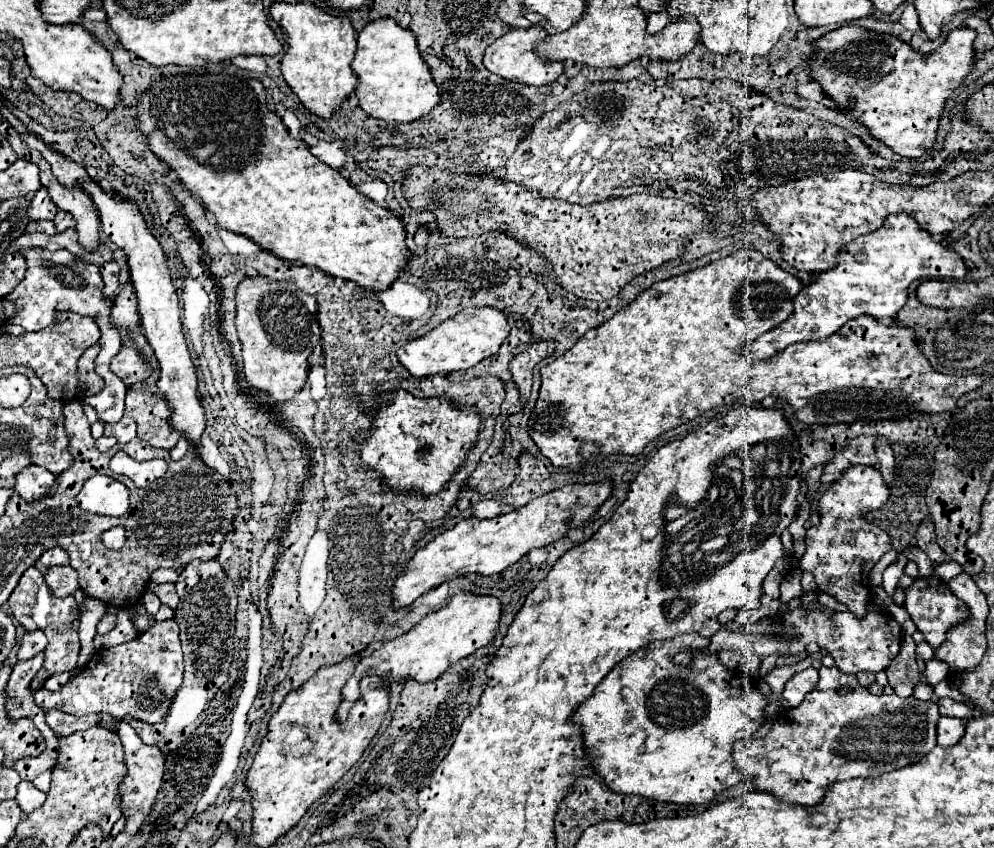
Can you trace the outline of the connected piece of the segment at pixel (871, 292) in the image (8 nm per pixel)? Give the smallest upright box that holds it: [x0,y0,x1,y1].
[744,214,966,360]

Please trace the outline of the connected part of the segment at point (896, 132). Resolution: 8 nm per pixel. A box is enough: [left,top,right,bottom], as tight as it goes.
[810,24,976,158]

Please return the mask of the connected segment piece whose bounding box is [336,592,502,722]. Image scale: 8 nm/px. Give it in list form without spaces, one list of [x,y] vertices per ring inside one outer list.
[[[464,592],[454,594],[444,608],[426,614],[410,632],[382,644],[370,656],[360,656],[356,660],[356,668],[346,686],[342,688],[342,702],[336,710],[336,720],[346,720],[350,706],[360,698],[360,680],[364,676],[380,676],[388,684],[406,678],[412,678],[416,682],[432,682],[440,678],[454,662],[470,656],[476,648],[492,642],[498,628],[500,612],[500,600],[496,600],[494,596],[474,596]]]

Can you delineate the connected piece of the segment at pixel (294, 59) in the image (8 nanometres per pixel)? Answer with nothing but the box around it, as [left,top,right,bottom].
[270,2,356,118]

